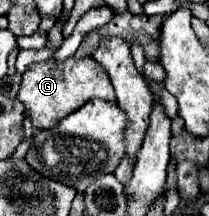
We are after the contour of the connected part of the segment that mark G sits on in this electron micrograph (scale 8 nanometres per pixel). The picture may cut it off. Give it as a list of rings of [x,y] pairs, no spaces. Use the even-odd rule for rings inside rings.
[[[66,59],[66,61],[44,61],[30,65],[22,75],[22,87],[18,91],[18,99],[24,103],[26,113],[36,129],[52,129],[64,115],[80,109],[90,99],[100,97],[106,101],[116,101],[114,87],[110,83],[108,73],[102,69],[98,61],[88,59]]]

